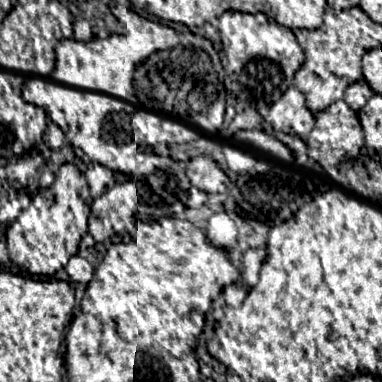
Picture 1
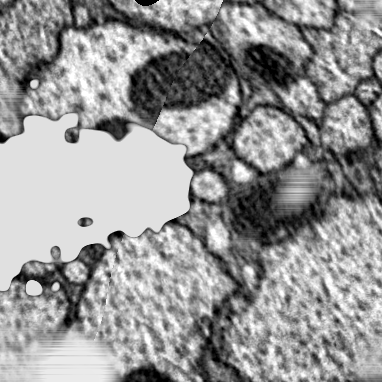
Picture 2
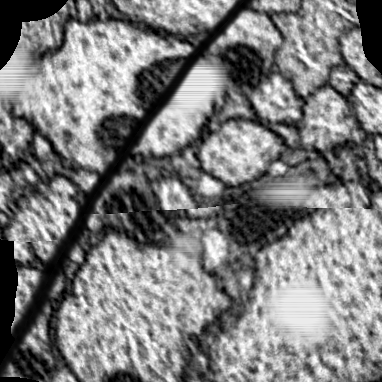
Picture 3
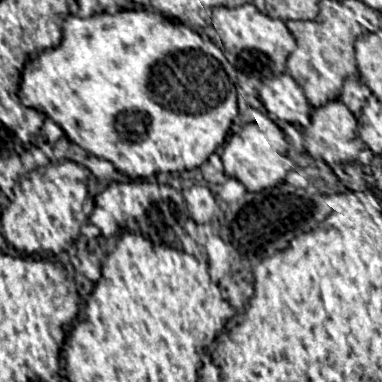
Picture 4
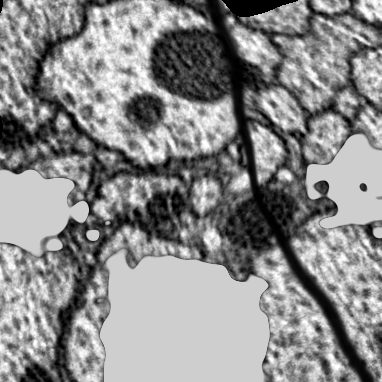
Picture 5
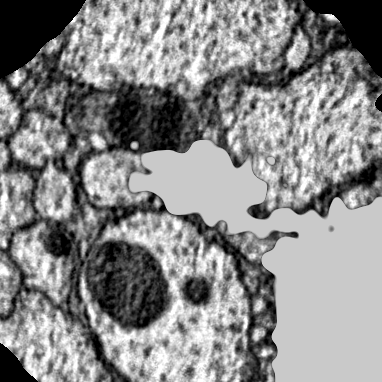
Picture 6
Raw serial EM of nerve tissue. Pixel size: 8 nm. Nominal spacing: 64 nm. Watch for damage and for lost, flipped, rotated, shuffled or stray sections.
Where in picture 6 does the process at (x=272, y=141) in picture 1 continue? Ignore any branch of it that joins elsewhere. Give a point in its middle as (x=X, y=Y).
(x=119, y=176)

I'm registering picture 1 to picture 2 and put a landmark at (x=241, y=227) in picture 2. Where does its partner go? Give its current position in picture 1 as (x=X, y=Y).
(x=244, y=213)

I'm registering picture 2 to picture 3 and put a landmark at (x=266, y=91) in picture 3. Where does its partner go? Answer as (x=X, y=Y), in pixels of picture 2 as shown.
(x=291, y=87)

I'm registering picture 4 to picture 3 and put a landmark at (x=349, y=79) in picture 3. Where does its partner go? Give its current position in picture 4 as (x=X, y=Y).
(x=362, y=95)

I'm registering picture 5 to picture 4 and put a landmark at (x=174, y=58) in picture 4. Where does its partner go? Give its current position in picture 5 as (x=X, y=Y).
(x=178, y=41)

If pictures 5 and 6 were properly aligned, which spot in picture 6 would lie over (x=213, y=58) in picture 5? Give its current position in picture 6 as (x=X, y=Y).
(x=107, y=274)

